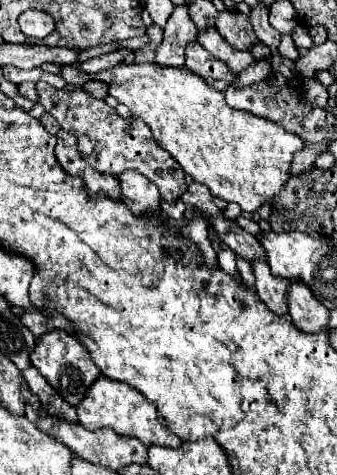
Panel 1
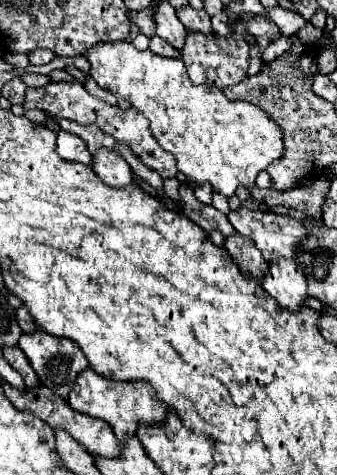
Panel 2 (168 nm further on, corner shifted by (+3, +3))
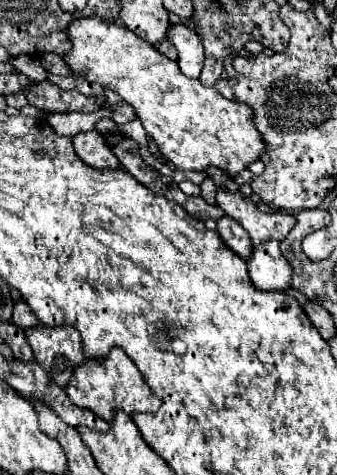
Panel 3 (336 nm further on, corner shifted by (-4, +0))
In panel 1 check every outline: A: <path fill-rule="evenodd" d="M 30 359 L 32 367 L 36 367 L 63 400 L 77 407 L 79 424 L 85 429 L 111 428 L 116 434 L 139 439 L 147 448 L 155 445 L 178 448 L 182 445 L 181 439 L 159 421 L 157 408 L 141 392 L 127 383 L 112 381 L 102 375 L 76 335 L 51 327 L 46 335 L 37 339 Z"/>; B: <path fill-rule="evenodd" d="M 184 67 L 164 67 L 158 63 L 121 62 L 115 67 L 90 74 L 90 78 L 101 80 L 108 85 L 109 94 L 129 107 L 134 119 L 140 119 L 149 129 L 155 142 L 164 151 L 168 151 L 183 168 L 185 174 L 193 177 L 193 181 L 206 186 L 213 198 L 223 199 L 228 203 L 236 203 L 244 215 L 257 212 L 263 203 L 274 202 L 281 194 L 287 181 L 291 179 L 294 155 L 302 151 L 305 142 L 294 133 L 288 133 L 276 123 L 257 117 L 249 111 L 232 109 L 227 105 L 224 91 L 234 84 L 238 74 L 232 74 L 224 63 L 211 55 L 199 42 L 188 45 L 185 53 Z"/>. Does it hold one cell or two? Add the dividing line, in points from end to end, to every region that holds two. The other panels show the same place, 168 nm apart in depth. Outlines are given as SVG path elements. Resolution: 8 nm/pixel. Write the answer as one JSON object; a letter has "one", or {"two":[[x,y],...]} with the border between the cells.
{"A":{"two":[[101,375],[90,385],[85,396],[75,405]]},"B":{"two":[[185,66],[210,86],[223,92]]}}

